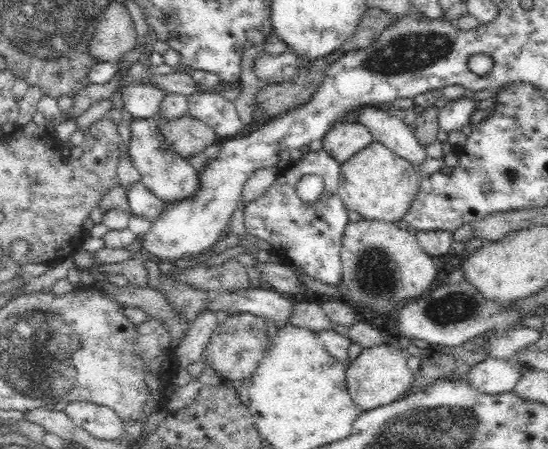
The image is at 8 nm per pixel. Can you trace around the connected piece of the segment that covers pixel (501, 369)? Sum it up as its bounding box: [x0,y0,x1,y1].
[467,358,522,394]

